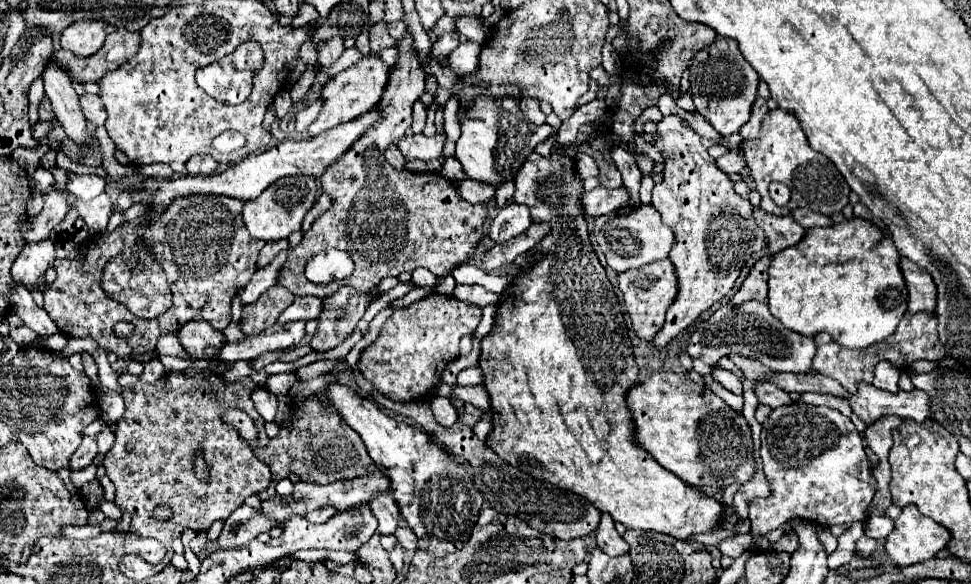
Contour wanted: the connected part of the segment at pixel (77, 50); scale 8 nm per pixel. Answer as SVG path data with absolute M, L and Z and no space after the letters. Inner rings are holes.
M75 21L61 33L61 47L77 57L89 57L103 47L103 41L115 27L103 21Z

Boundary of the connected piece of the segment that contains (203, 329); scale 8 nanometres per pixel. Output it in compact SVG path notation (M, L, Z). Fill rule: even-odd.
M202 319L193 320L183 325L177 331L177 339L179 339L181 347L191 357L197 357L197 359L201 357L201 359L207 359L207 361L225 343L225 337L223 337L221 331L213 329L208 322ZM199 347L203 351L201 355L199 355Z

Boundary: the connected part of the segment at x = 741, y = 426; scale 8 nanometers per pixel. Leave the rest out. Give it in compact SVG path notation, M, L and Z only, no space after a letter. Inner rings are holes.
M651 373L645 383L627 393L635 421L635 439L661 467L687 485L747 483L755 473L751 429L745 417L735 415L715 393L677 373Z

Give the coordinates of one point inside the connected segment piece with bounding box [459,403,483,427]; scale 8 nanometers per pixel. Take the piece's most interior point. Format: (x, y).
(472, 414)

